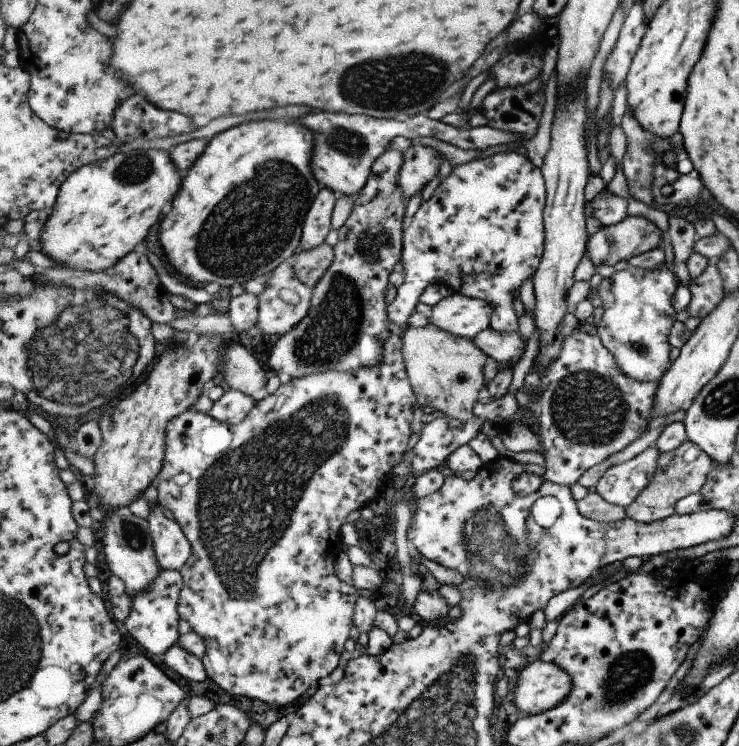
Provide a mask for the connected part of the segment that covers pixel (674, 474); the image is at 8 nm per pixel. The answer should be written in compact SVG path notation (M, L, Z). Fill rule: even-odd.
M687 440L683 446L670 453L662 453L655 478L647 488L627 506L627 514L640 523L665 520L677 512L677 502L690 494L699 492L707 482L709 472L717 464L696 442Z

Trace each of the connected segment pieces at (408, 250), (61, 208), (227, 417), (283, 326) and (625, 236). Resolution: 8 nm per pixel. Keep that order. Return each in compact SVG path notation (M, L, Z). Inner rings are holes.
M505 151L494 153L486 159L473 159L468 163L456 166L447 177L447 180L440 183L436 188L433 196L421 202L418 211L414 214L410 223L407 223L404 227L402 262L400 265L400 269L404 272L404 282L397 288L397 295L387 308L390 320L395 322L395 324L399 324L399 326L408 326L409 315L415 312L415 308L417 308L417 304L419 304L419 298L421 298L421 294L425 292L425 288L427 288L429 284L445 282L445 285L449 284L449 286L451 286L453 292L463 293L465 296L471 296L473 298L481 298L481 300L487 300L489 304L493 304L495 306L495 316L493 316L490 326L493 330L503 332L503 334L513 334L513 332L519 331L519 317L517 317L517 312L515 312L515 306L513 306L513 304L515 304L515 296L517 296L519 288L523 286L523 282L529 280L529 278L533 279L535 272L538 271L542 263L543 254L546 250L546 200L546 177L542 172L542 167L537 168L537 166L529 160L527 155L521 155L515 151Z
M131 149L112 157L83 166L62 184L57 202L42 226L39 239L41 251L63 268L84 271L110 271L115 264L129 256L139 242L143 242L151 228L164 218L163 208L170 206L182 188L184 174L175 168L169 150Z
M227 388L225 396L214 402L208 413L225 424L237 426L243 424L251 414L257 399L258 397L245 394L241 390Z
M286 261L283 262L279 268L275 268L271 273L265 292L260 294L259 328L263 330L264 334L269 336L275 334L280 337L291 332L295 326L309 316L312 296L313 289L305 286L301 279L295 276L295 270L293 270L291 264L288 264Z
M629 215L623 222L603 226L590 236L586 255L595 266L614 266L621 260L629 261L635 256L661 248L663 232L643 216Z

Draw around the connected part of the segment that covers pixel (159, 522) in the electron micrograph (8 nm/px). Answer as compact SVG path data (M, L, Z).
M157 500L151 504L153 504L153 512L148 521L159 564L165 570L180 571L191 558L191 541L175 519L170 520L161 512L163 506Z

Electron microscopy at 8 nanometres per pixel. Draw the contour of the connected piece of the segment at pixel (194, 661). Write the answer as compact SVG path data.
M175 644L167 654L164 655L164 664L174 670L177 674L191 680L191 682L206 682L209 680L208 672L202 659L195 654L187 652L179 644Z

